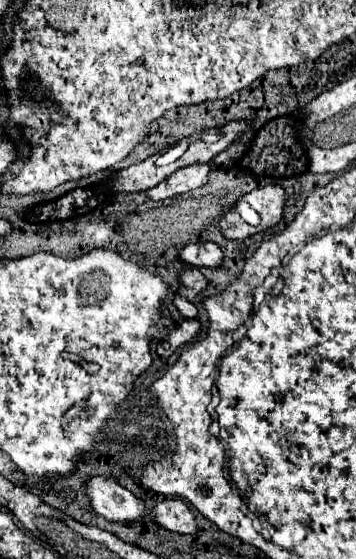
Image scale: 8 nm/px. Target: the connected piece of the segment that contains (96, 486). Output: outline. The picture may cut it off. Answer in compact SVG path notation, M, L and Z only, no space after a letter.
M94 476L86 484L94 510L110 522L140 522L146 514L144 500L112 478Z

